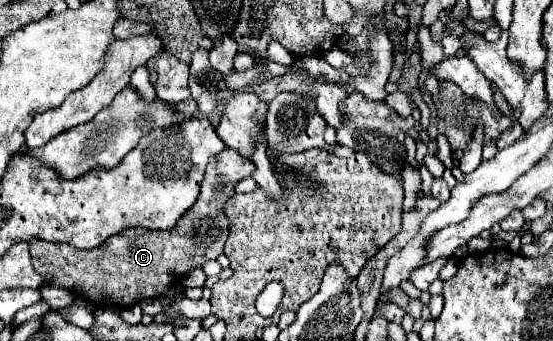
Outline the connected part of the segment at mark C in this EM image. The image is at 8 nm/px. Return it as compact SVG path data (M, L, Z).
M223 149L219 155L209 159L195 205L183 213L173 229L125 229L95 249L77 249L67 243L31 239L29 245L33 267L39 271L39 275L43 275L47 285L75 291L97 309L125 309L141 303L143 299L159 297L167 287L177 285L187 271L201 267L205 261L217 259L223 253L223 245L229 235L229 221L223 213L223 207L231 195L235 195L235 185L241 179L251 177L253 171L255 165L247 157L237 151Z

